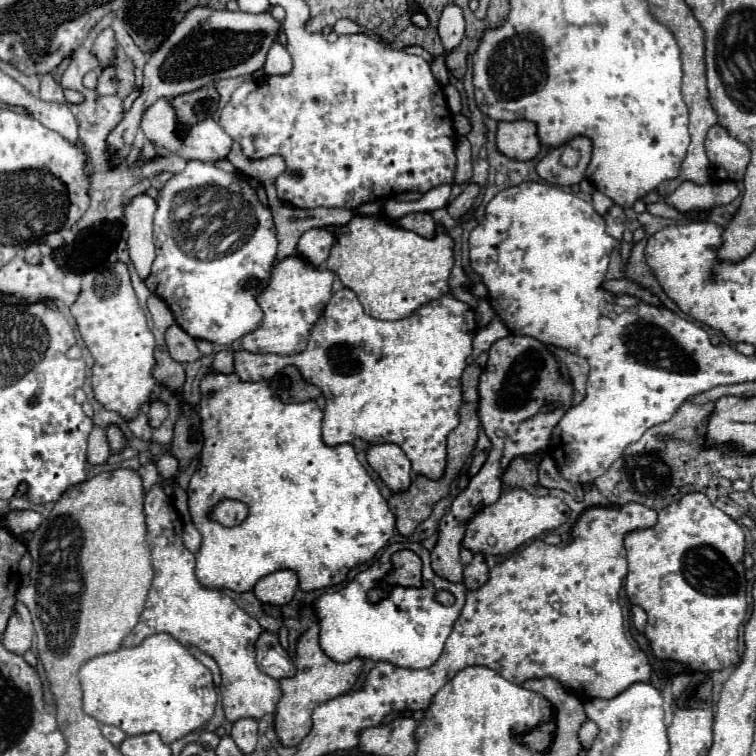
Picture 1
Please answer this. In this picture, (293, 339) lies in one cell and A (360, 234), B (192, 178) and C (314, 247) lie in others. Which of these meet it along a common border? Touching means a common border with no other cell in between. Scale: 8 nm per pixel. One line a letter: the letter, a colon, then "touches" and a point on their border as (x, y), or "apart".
A: touches (331, 270)
B: touches (257, 325)
C: touches (307, 260)

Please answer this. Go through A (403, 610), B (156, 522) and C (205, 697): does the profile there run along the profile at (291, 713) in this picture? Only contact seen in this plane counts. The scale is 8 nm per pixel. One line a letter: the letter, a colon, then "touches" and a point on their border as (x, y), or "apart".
A: touches (327, 654)
B: touches (280, 697)
C: apart

